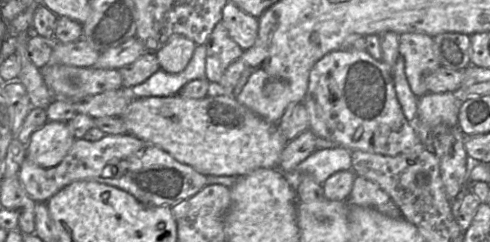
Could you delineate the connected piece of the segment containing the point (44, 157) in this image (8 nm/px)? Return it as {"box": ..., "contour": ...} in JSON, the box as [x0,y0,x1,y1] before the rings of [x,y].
{"box":[26,122,75,168],"contour":[[[47,122],[31,134],[26,145],[26,158],[42,168],[59,164],[72,146],[75,137],[67,122]]]}

